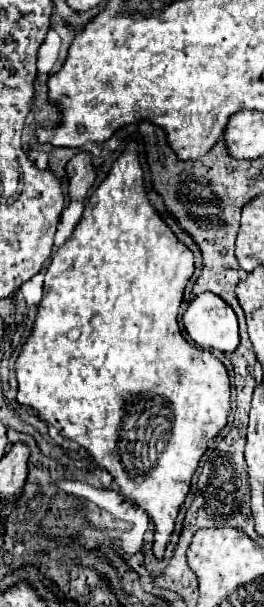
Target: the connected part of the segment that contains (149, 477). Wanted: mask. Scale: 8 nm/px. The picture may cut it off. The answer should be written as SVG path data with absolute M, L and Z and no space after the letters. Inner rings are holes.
M136 142L128 146L126 152L120 154L120 158L114 162L110 174L104 178L104 182L94 190L94 194L86 200L84 204L84 214L72 236L68 238L66 244L62 244L54 256L52 262L46 270L44 278L44 296L40 300L40 308L34 320L32 334L28 336L26 344L22 346L22 352L16 360L16 378L18 378L18 404L32 408L40 420L56 426L60 430L60 436L70 438L78 442L96 464L100 464L106 472L112 474L112 478L118 484L118 494L128 502L132 500L134 506L142 508L150 520L154 522L154 546L152 554L162 560L164 558L164 548L166 542L174 530L174 520L176 514L190 490L190 480L198 468L198 462L202 454L208 448L208 442L226 426L228 414L230 414L230 378L220 360L216 360L208 350L196 348L188 344L178 328L178 310L182 304L182 294L184 288L194 272L194 254L176 240L172 230L164 224L164 220L154 212L152 204L148 202L144 182L142 182L142 168L138 164L136 156ZM70 330L78 330L80 336L76 340L70 340Z

